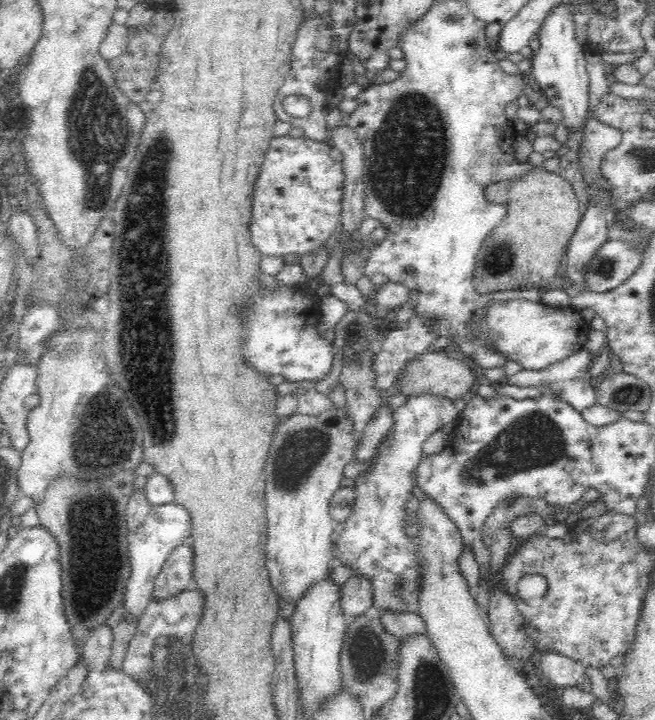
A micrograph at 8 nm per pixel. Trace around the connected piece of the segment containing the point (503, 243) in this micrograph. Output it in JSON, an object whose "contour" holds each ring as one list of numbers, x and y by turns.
{"contour":[[544,166,531,167,519,177,510,177,485,188,486,199,491,203,506,203,508,212,500,224,488,233,475,260,473,286,478,295,491,296,492,293,506,290,545,290,553,286,562,276,565,250,574,236,582,212,578,209,578,198,574,186,570,185,557,172,548,172]]}

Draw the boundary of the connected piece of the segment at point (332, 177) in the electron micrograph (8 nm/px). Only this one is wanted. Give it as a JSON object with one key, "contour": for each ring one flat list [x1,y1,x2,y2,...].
{"contour":[[275,136,266,151,266,158,254,181,251,196,251,219,249,233,253,246,261,255,283,257,290,253,305,257,312,249,326,245,333,232,342,223,342,183,345,179,341,162,330,157,332,145,329,142,318,142,314,139]]}

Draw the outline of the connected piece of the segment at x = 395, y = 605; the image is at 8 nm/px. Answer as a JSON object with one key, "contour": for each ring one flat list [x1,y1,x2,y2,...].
{"contour":[[420,394,409,397,407,402,396,410,396,424,394,432,388,434,389,443,382,444,380,458,376,460,374,468,370,468,370,474,360,475,355,479,356,502,353,506,352,516,343,523,340,538,335,544,333,558,340,564,348,564,354,569,354,573,366,573,372,579,372,597,374,597,372,611,388,607,388,609,402,609,402,611,416,611,418,606,417,589,417,558,413,540,406,535,404,530,406,521,410,524,410,515,406,511,406,502,412,492,412,470,416,468,422,459,422,444,428,436,432,436,436,430,440,430,444,424,460,415,453,402,438,394]]}

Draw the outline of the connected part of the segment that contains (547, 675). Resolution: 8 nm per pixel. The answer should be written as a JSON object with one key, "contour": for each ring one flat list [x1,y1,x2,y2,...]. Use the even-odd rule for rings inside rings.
{"contour":[[546,652,541,656,540,669,543,671,542,676,547,682,566,689,576,686,578,680,585,676,586,666,563,654]]}

